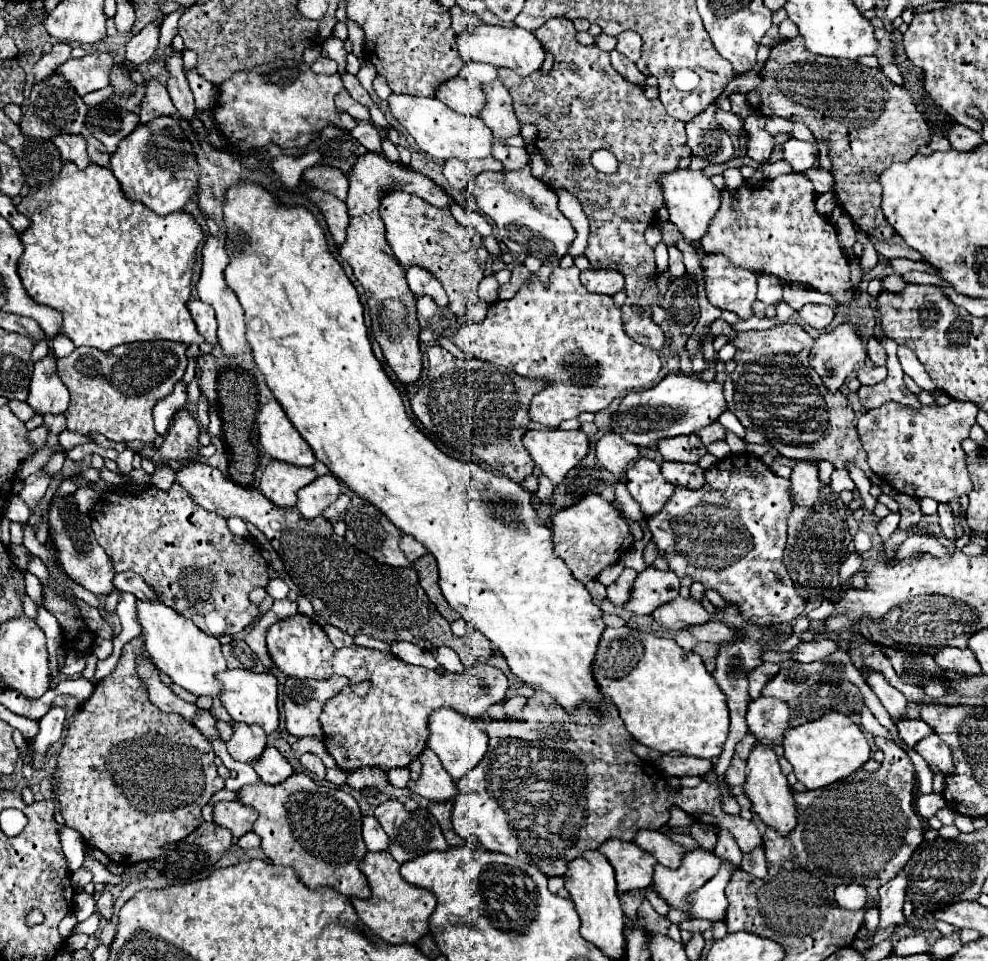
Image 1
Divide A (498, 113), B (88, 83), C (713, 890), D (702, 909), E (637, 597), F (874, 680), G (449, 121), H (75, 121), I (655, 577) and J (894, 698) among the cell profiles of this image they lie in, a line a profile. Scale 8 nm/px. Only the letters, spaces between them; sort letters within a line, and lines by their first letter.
A
B
C D
E I
F J
G
H

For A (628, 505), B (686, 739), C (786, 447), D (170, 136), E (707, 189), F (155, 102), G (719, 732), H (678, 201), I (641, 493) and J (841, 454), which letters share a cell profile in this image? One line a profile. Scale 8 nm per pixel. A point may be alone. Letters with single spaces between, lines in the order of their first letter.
A
B G
C J
D
E H
F
I

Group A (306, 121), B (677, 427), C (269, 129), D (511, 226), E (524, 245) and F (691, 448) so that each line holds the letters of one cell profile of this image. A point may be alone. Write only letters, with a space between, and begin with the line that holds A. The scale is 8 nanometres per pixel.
A C
B
D E
F

